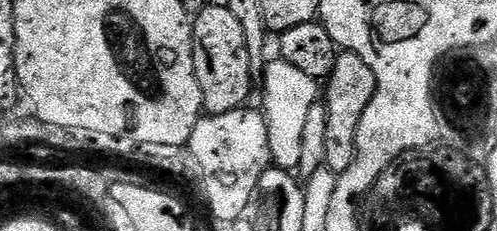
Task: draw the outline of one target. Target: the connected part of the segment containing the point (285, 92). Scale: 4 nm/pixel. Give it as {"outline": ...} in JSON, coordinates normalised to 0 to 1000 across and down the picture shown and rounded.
{"outline":[[[553,251],[543,281],[533,281],[535,316],[527,329],[527,450],[525,481],[539,545],[539,632],[549,723],[577,736],[598,732],[604,667],[612,667],[612,541],[620,515],[620,476],[642,446],[642,351],[620,338],[588,268]]]}

